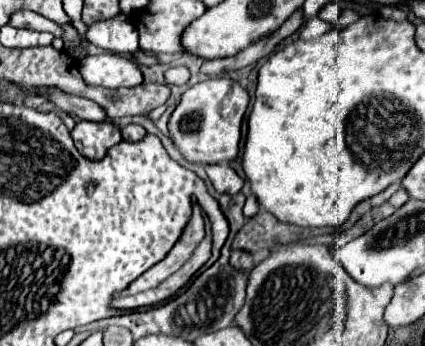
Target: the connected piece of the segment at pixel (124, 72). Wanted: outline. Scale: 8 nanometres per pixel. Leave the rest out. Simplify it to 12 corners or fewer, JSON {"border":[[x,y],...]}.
{"border":[[103,52],[85,56],[79,72],[89,86],[121,88],[143,82],[137,64]]}

